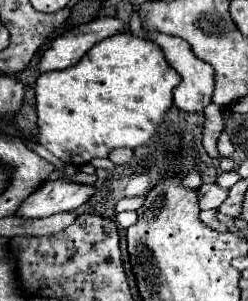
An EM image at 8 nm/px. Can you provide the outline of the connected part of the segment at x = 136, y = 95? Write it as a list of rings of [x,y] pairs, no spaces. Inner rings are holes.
[[[119,34],[95,44],[75,66],[45,72],[35,82],[39,142],[65,164],[87,164],[95,158],[107,158],[115,148],[139,148],[147,144],[165,122],[167,110],[173,106],[173,90],[181,76],[169,66],[163,50],[149,38]]]

